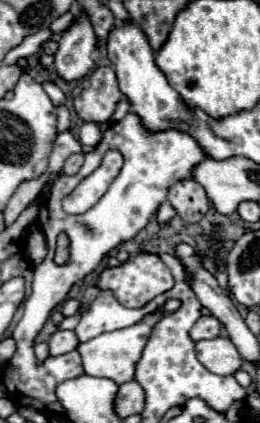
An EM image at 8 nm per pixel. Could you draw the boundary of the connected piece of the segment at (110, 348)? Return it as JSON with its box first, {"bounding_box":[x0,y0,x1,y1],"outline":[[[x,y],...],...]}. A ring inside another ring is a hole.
{"bounding_box":[78,299,180,385],"outline":[[[168,299],[160,309],[156,309],[154,313],[144,315],[138,323],[134,323],[130,327],[124,327],[124,329],[118,329],[118,331],[112,331],[112,333],[102,333],[102,335],[86,341],[86,343],[80,343],[78,353],[82,357],[84,373],[92,375],[92,377],[108,377],[108,379],[116,381],[118,385],[122,385],[126,381],[132,381],[134,379],[136,359],[140,359],[140,351],[144,349],[144,343],[148,341],[148,335],[150,335],[152,327],[160,319],[168,317],[170,313],[174,313],[178,309],[180,309],[180,301],[178,299]]]}

